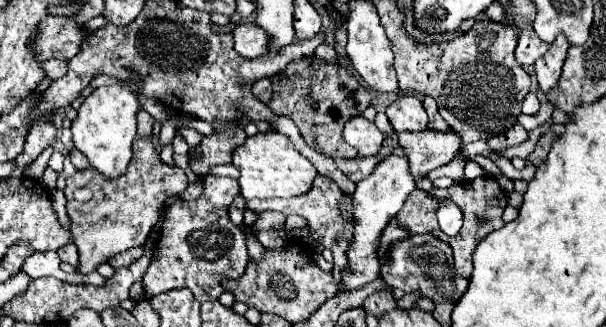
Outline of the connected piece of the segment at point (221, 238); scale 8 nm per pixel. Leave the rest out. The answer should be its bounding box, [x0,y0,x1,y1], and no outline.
[142,177,248,301]

